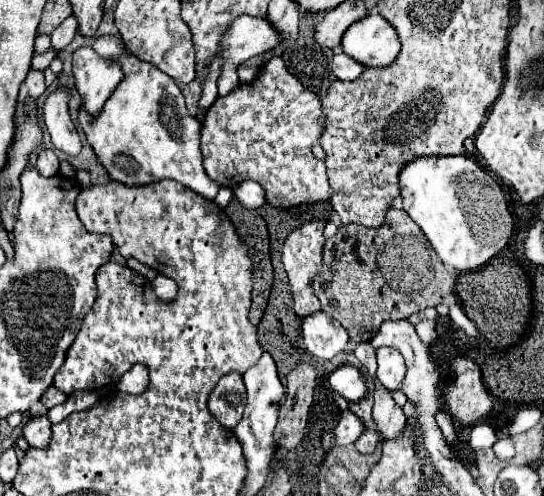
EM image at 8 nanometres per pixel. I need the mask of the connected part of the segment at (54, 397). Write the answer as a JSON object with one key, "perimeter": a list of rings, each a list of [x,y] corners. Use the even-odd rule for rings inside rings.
{"perimeter":[[[55,386],[47,388],[47,392],[45,392],[43,398],[41,398],[41,402],[43,402],[45,406],[57,406],[57,404],[63,404],[65,400],[67,400],[67,396],[65,396],[63,392],[59,392]]]}

